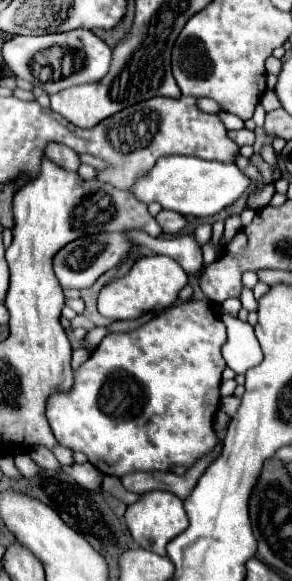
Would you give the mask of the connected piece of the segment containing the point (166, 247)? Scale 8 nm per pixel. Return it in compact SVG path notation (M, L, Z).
M129 232L129 238L133 244L139 246L149 246L155 254L163 254L173 258L175 262L179 262L179 266L187 272L187 274L197 274L201 270L201 246L195 240L195 234L177 234L171 238L151 238L145 232Z

